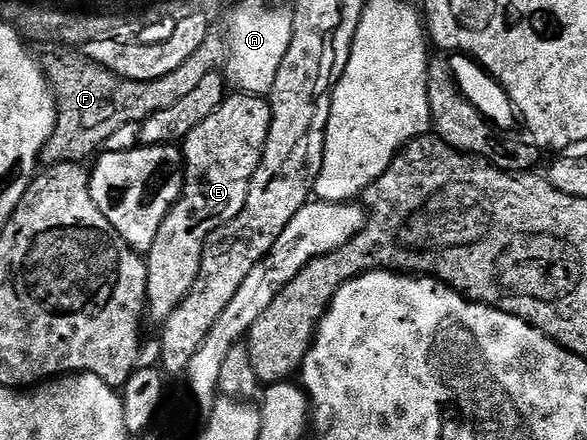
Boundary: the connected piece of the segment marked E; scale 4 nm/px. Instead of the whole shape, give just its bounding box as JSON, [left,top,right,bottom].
[145,92,270,323]

